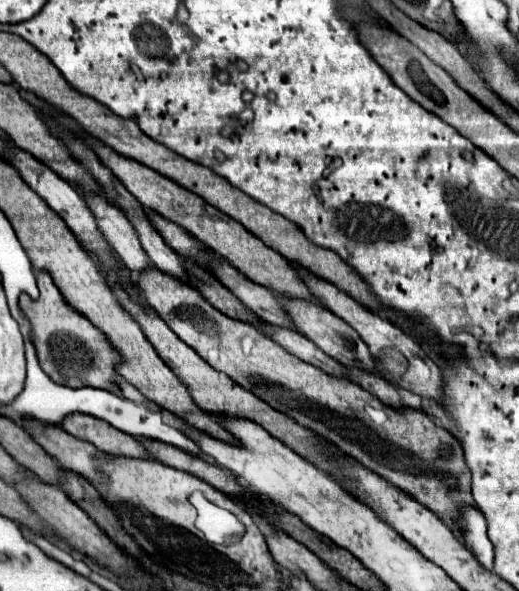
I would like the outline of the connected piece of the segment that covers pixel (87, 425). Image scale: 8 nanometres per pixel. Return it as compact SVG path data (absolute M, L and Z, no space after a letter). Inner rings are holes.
M75 413L71 417L67 417L67 421L61 423L61 427L83 439L93 443L97 449L105 451L107 455L121 455L121 457L133 457L133 459L153 459L153 455L141 445L139 439L121 433L119 429L111 427L109 423L95 419L91 415L83 415L83 413Z

